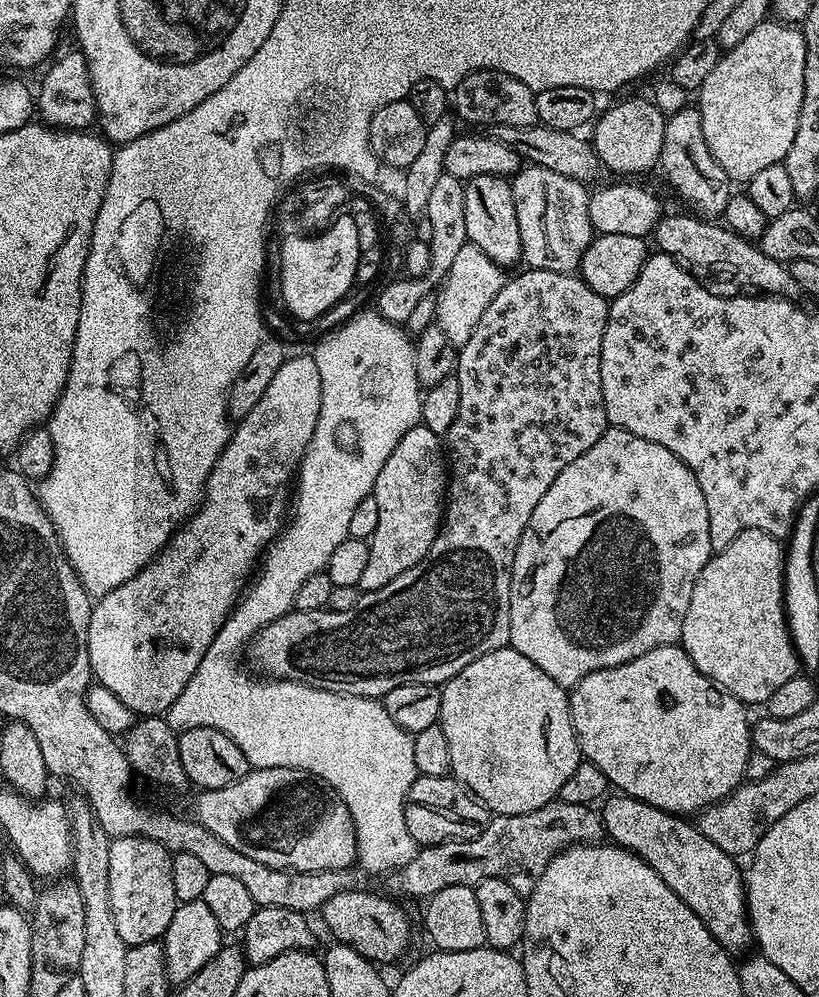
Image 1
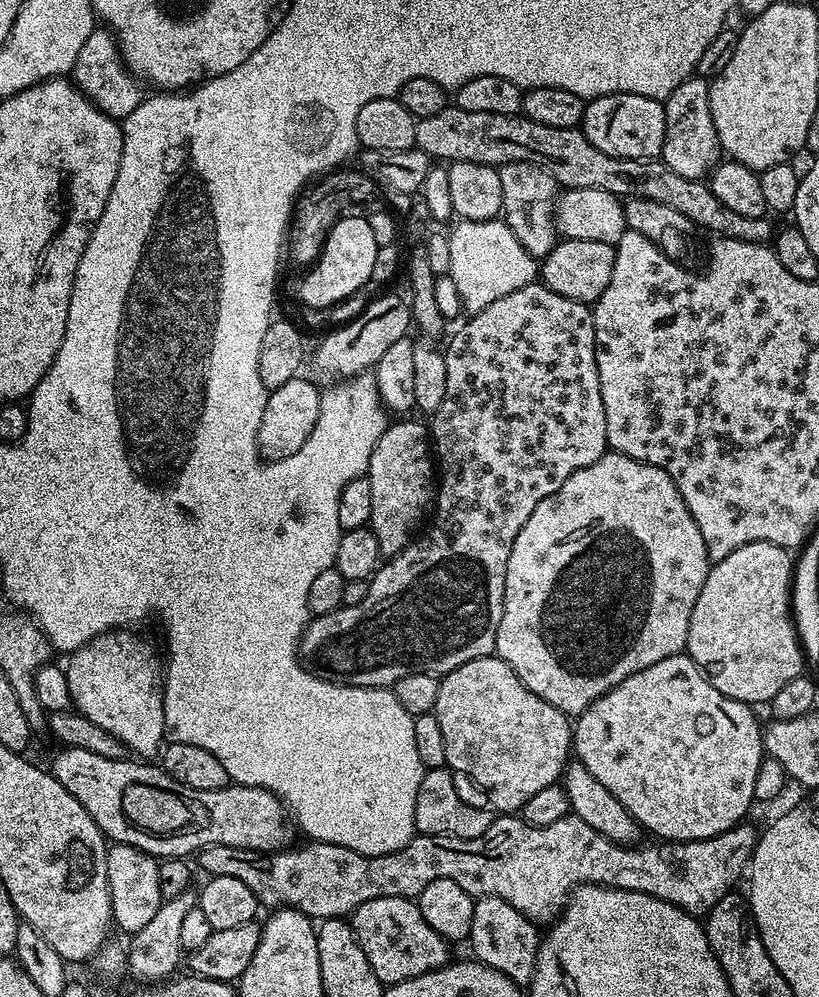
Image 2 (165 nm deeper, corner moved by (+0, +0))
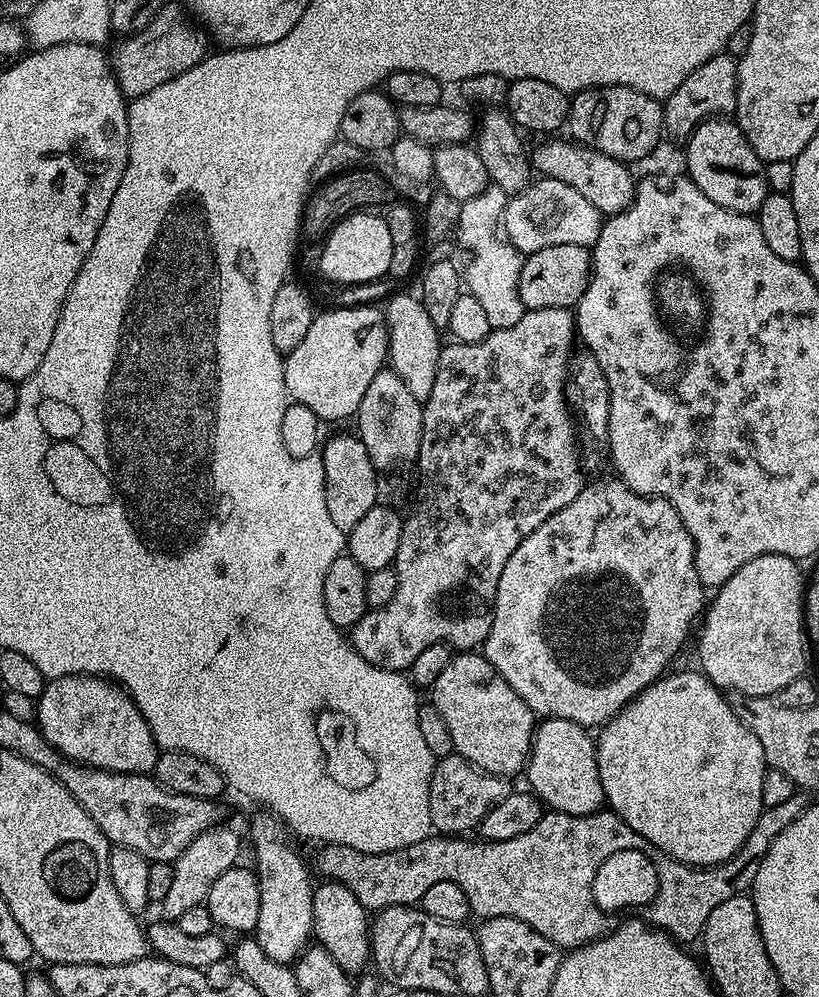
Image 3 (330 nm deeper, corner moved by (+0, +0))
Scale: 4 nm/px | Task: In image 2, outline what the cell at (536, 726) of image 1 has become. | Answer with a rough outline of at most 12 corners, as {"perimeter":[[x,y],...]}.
{"perimeter":[[495,654],[443,673],[446,765],[519,813],[573,725]]}

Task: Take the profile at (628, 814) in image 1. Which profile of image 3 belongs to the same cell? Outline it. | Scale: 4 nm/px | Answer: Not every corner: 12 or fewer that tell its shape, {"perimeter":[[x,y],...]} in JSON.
{"perimeter":[[535,725],[527,787],[553,812],[605,807],[593,733]]}

